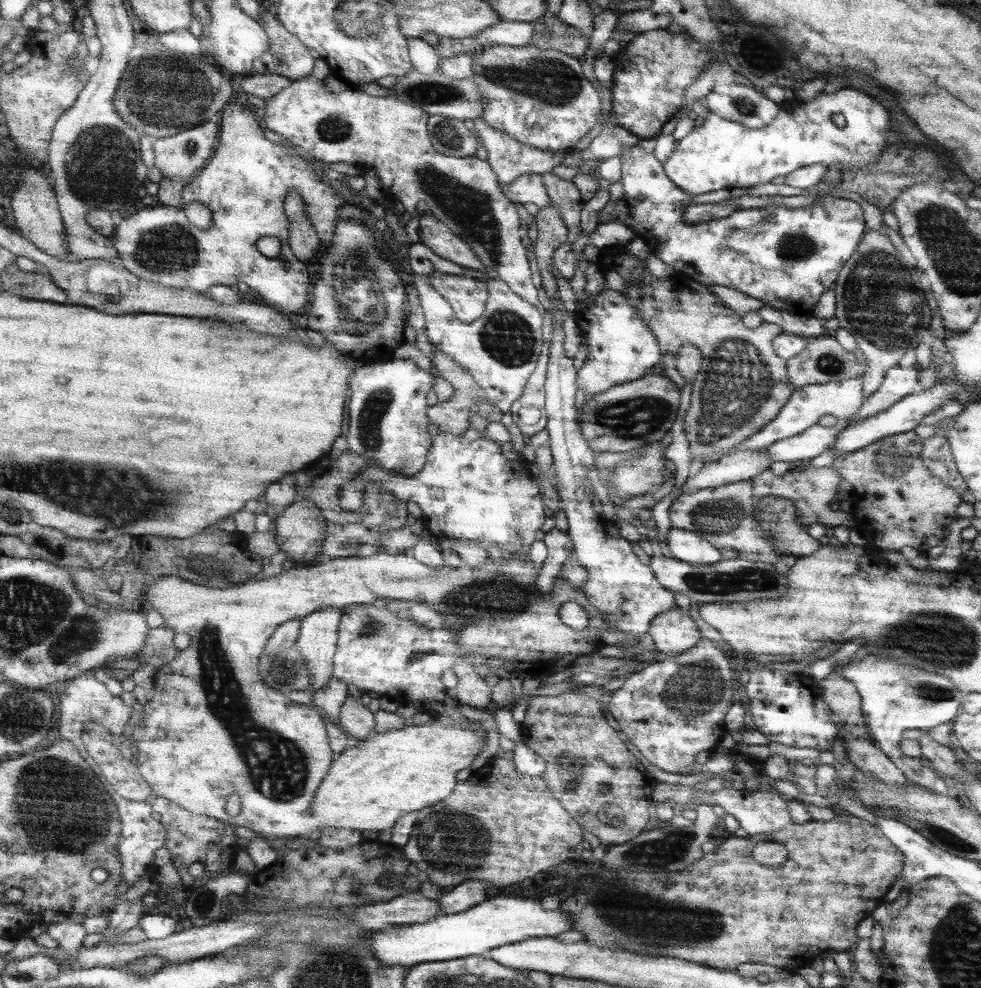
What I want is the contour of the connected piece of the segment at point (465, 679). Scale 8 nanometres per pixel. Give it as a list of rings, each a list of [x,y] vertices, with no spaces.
[[[459,660],[453,670],[458,679],[454,690],[458,700],[475,710],[489,711],[492,707],[491,687],[487,686],[485,680],[477,675],[473,664],[467,660]]]

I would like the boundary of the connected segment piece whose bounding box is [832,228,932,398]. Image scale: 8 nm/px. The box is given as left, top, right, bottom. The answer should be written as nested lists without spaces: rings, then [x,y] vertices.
[[[865,228],[855,252],[845,260],[832,284],[839,329],[849,332],[863,353],[866,369],[860,378],[864,398],[872,395],[885,372],[895,367],[905,352],[915,349],[928,333],[932,311],[917,280],[918,270],[903,261],[886,235]]]

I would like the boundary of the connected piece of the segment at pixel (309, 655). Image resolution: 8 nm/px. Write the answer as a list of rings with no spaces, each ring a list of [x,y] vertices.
[[[323,608],[303,619],[297,648],[307,662],[312,690],[323,690],[334,677],[334,656],[338,650],[339,627],[345,610]]]

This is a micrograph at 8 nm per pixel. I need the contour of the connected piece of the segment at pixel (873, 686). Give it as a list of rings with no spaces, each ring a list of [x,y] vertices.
[[[866,655],[857,661],[835,665],[832,672],[843,676],[857,690],[860,709],[866,717],[868,734],[877,748],[903,773],[906,783],[926,788],[938,795],[945,794],[943,776],[922,766],[919,758],[906,757],[899,751],[899,741],[902,739],[903,730],[927,730],[953,720],[961,710],[960,704],[964,695],[955,690],[949,679],[939,674],[877,655]]]

